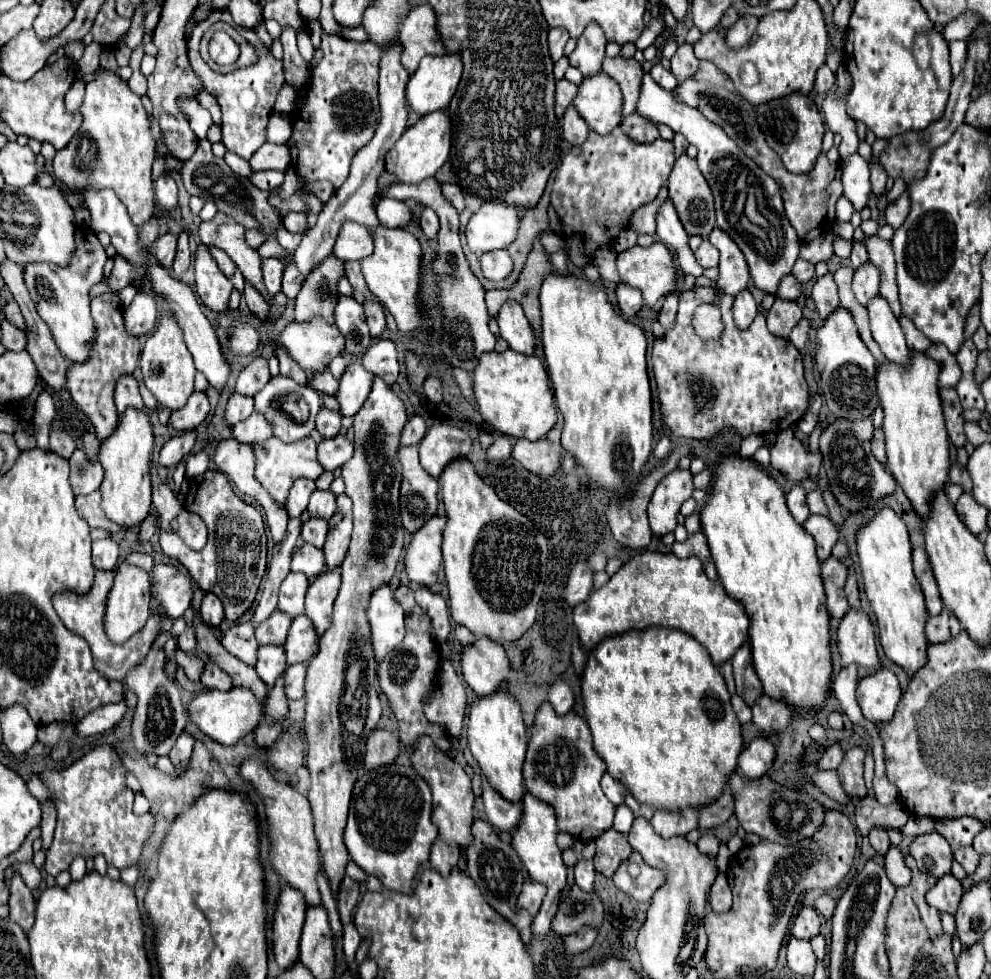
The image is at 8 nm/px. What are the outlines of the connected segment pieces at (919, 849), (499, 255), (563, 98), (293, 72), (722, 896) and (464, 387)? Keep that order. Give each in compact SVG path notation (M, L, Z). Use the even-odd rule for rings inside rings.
M937 832L917 836L909 848L909 854L915 858L917 866L923 872L927 872L935 878L941 878L951 872L953 852L949 848L949 842Z
M493 250L493 252L485 252L481 256L481 272L487 280L503 280L509 276L513 268L511 256L507 254L507 250Z
M565 78L557 80L555 86L557 86L555 88L555 114L557 114L557 118L561 118L563 112L567 110L567 106L573 102L573 98L577 94L577 86Z
M283 28L281 32L281 44L283 44L283 66L285 66L285 82L293 88L303 88L309 78L309 62L303 62L297 42L295 42L295 30Z
M721 874L717 876L717 880L713 882L711 886L711 892L709 892L709 900L711 900L711 906L715 912L727 912L731 908L731 888L729 888L729 882L727 882L727 876Z
M453 368L453 370L451 370L451 376L453 376L453 380L457 382L457 386L461 388L463 396L465 396L469 402L473 402L473 392L471 392L471 374L465 372L465 370L461 370L461 368Z

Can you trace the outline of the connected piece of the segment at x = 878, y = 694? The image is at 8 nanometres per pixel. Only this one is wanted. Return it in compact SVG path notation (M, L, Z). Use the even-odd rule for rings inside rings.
M879 668L877 672L865 676L857 684L857 702L865 718L875 724L893 718L899 698L899 680L889 668Z

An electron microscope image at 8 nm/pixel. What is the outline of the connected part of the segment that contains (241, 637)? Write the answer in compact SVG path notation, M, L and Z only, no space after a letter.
M249 622L243 624L233 624L225 634L221 644L225 646L225 650L233 656L237 656L239 660L243 660L245 664L253 666L255 664L255 654L257 654L257 640L255 640L255 630Z

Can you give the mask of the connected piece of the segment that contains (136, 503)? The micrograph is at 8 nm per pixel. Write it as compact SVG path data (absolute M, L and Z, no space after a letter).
M127 408L123 416L119 416L119 422L113 434L101 442L101 450L99 450L99 462L103 464L103 470L105 470L105 476L99 488L103 494L101 508L109 520L123 524L125 528L131 528L133 524L139 524L145 520L151 508L149 464L151 464L153 452L155 452L155 436L153 436L153 428L149 424L147 412Z

